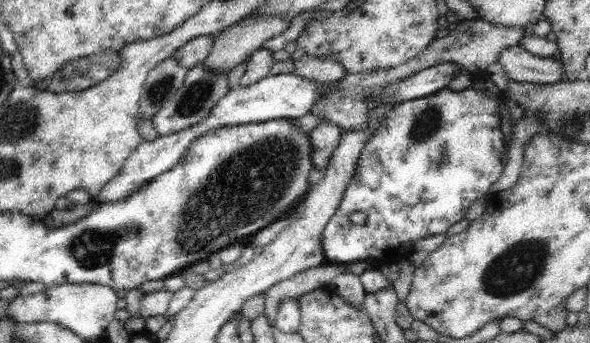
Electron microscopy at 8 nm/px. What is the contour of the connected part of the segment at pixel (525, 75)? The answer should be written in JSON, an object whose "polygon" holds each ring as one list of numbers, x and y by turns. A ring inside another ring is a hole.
{"polygon":[[514,45,498,54,500,63,512,81,554,84,562,81,564,65,561,59,542,58]]}

